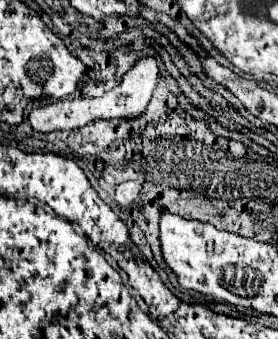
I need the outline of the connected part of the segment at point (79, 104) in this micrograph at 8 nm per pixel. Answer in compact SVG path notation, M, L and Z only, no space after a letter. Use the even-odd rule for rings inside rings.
M153 57L149 59L141 59L133 65L133 69L129 69L123 77L123 81L107 91L101 97L91 97L91 99L69 99L69 101L57 101L39 109L33 109L29 115L29 123L35 131L39 133L49 133L49 131L69 131L69 129L79 129L91 121L97 119L137 119L145 107L149 105L149 99L153 95L153 89L157 87L157 77L159 77L159 69L157 69L157 61Z

